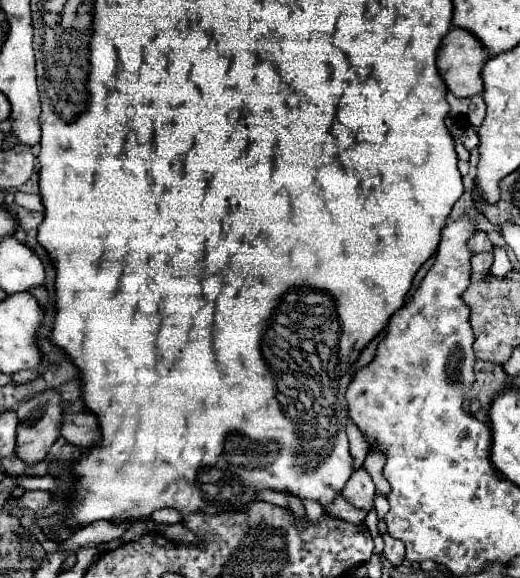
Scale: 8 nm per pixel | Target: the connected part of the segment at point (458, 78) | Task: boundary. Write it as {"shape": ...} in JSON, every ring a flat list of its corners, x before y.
{"shape":[[452,27,450,33,444,37,442,47,438,49,438,69,444,77,444,83,450,93,456,97,474,97,484,93,484,81,482,81,482,69,490,55,486,53,486,47,478,41,476,35,470,31,464,31,460,27]]}

